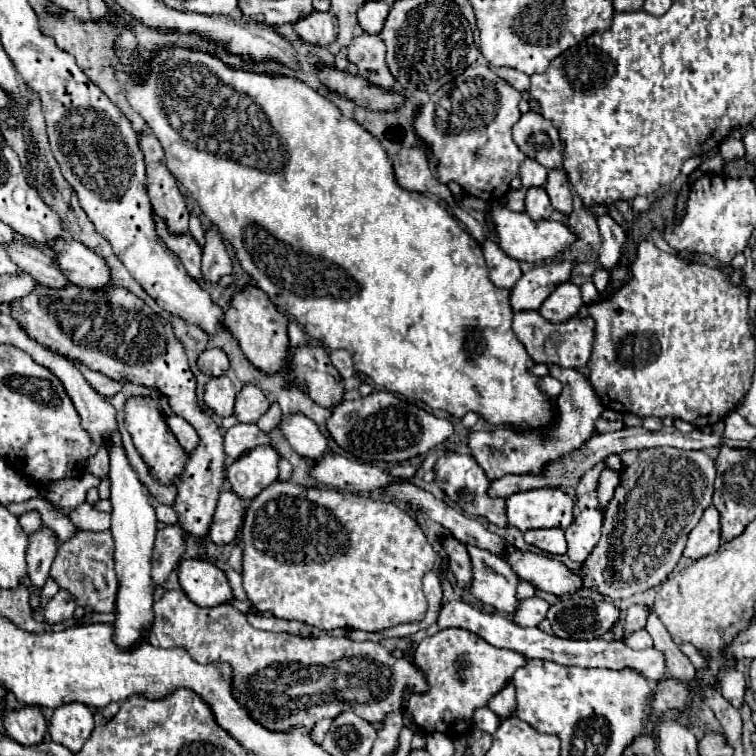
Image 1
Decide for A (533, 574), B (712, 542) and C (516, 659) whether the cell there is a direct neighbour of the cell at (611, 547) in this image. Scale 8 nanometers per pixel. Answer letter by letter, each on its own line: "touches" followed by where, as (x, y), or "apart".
A: touches (582, 579)
B: touches (693, 527)
C: apart

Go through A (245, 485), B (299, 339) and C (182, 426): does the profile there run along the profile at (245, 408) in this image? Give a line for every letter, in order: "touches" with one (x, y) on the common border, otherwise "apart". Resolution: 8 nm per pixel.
A: apart
B: apart
C: apart

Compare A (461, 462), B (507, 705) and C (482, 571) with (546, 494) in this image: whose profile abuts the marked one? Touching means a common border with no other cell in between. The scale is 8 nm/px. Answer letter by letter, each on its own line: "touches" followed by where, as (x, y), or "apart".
A: touches (505, 512)
B: apart
C: apart

